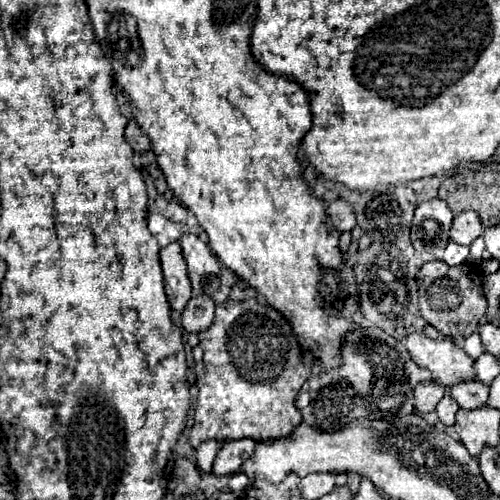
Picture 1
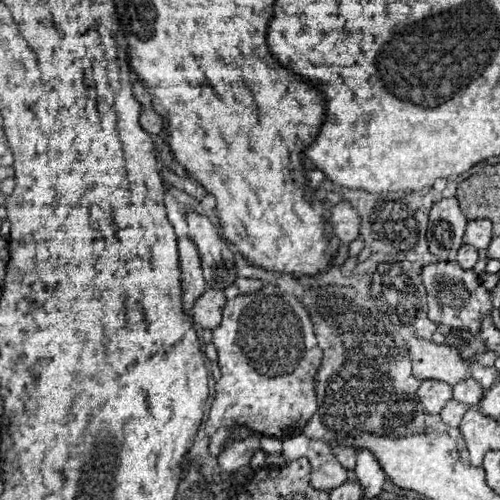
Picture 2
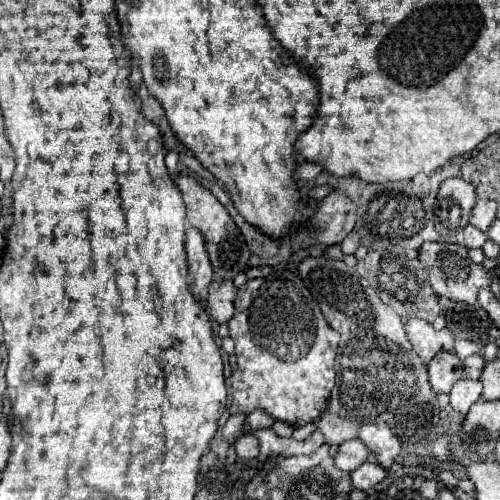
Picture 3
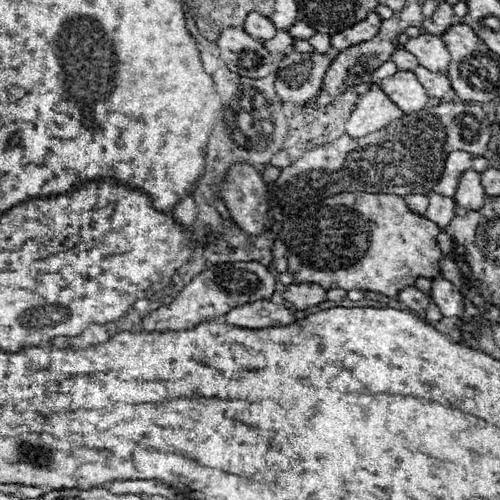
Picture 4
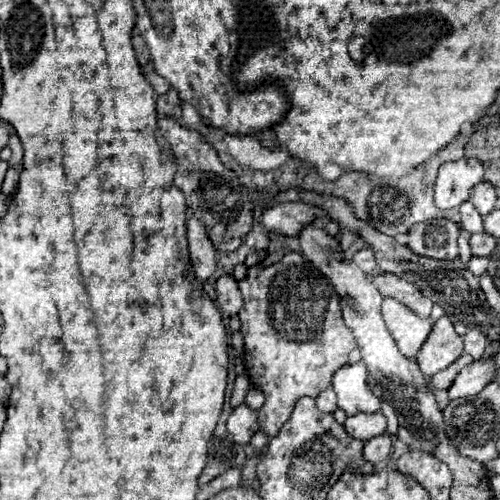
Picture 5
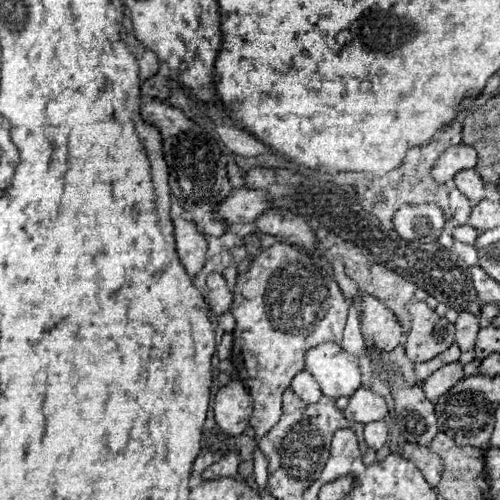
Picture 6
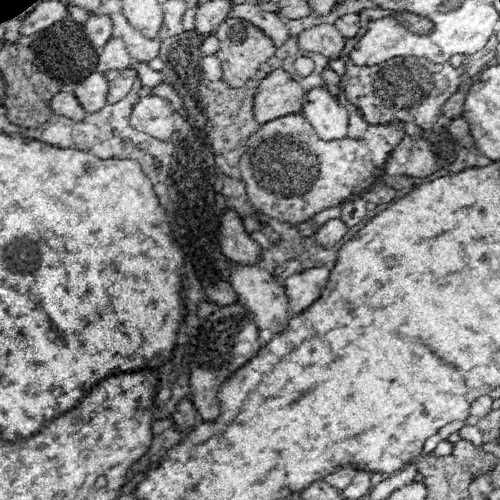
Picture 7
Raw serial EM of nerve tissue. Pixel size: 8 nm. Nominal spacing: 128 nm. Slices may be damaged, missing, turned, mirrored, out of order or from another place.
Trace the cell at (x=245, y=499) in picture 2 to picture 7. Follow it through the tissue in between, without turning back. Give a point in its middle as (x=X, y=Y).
(x=400, y=87)

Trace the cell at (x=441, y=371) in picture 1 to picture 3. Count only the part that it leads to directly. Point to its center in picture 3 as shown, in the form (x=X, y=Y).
(x=429, y=343)

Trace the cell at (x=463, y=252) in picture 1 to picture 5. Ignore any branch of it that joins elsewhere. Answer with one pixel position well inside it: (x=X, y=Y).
(x=471, y=219)

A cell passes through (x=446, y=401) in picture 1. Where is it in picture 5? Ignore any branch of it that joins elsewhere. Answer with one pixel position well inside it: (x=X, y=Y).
(x=442, y=381)

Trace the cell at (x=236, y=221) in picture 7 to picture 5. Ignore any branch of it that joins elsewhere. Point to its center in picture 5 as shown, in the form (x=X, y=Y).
(x=398, y=379)

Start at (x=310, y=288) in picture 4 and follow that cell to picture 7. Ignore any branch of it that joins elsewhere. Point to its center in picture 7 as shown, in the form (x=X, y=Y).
(x=327, y=235)

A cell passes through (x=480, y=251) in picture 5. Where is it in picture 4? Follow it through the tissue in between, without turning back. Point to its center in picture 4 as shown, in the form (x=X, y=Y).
(x=299, y=30)

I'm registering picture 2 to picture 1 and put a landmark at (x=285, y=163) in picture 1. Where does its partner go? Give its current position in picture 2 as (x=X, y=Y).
(x=303, y=160)

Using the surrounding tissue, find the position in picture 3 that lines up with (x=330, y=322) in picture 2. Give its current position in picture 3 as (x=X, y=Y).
(x=340, y=307)

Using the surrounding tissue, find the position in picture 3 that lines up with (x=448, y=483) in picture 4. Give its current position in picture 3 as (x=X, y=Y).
(x=64, y=479)

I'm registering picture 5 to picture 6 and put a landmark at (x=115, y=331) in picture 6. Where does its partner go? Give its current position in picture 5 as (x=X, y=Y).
(x=123, y=339)

